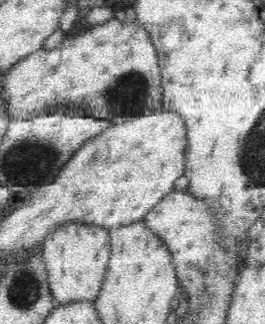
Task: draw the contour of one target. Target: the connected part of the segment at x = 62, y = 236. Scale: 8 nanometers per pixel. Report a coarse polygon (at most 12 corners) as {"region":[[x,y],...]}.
{"region":[[68,220],[42,241],[58,305],[95,300],[109,229]]}

